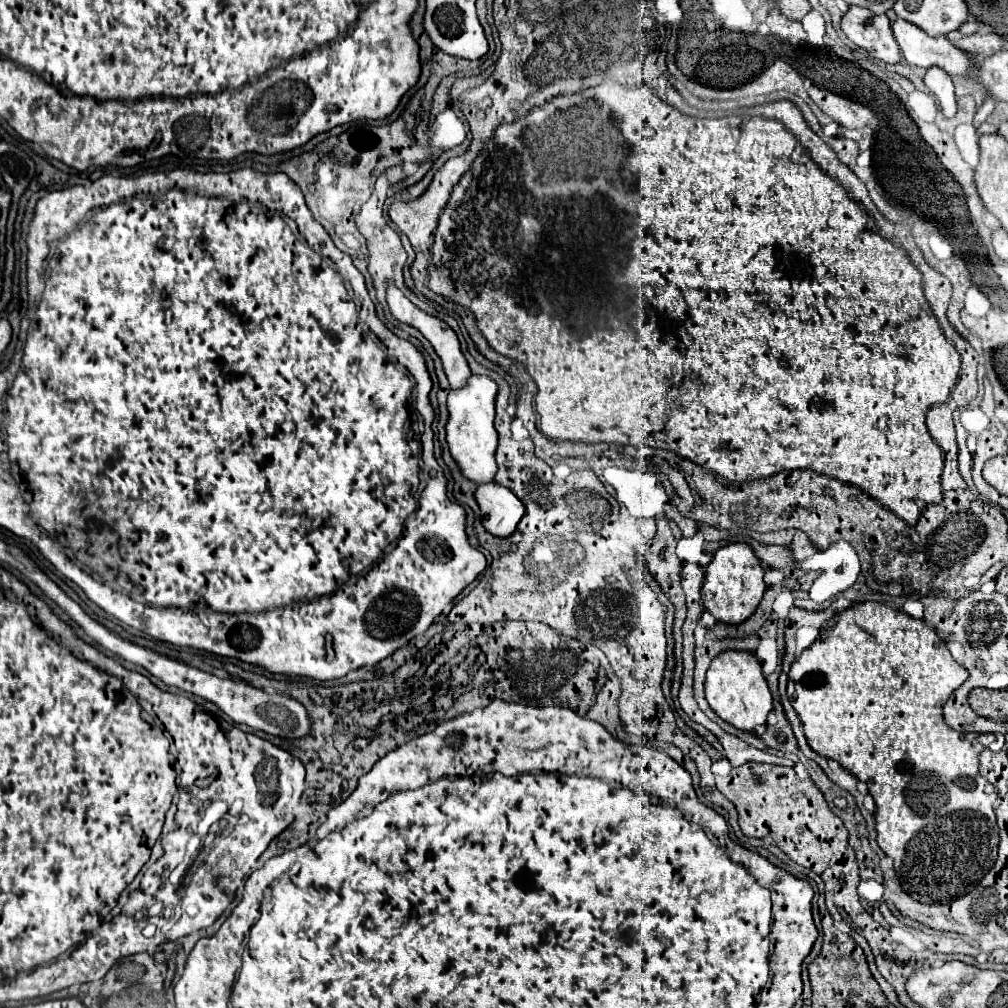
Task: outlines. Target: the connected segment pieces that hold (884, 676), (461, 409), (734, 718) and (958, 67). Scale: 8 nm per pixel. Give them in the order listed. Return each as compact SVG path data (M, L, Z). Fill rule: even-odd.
M860 602L854 608L848 608L848 610L842 610L842 612L834 614L830 618L828 626L818 636L818 642L814 642L814 646L804 650L796 658L796 662L792 664L792 668L788 672L788 700L790 700L796 714L802 720L808 744L820 756L826 756L826 758L832 758L832 760L840 762L860 782L866 782L868 792L872 794L872 798L876 802L876 808L878 808L876 810L878 846L894 860L894 870L896 870L896 876L898 876L898 880L902 884L902 890L906 894L910 894L916 902L922 902L922 904L948 904L948 902L952 902L956 898L962 898L988 874L988 870L994 866L994 862L998 858L998 840L1000 840L1000 836L998 836L998 824L996 824L996 814L994 814L994 800L996 800L998 792L978 772L978 754L984 750L984 746L976 740L978 738L976 734L972 734L972 732L970 734L956 732L950 726L946 726L946 722L942 718L942 706L946 704L950 694L960 684L966 682L966 678L968 678L968 670L964 666L960 666L952 658L946 644L938 638L938 634L932 628L928 628L924 624L924 620L916 620L916 618L904 614L902 610L894 610L894 608L884 606L880 602Z
M470 376L470 382L462 390L452 390L448 394L450 420L446 424L446 442L462 476L476 484L492 482L498 472L494 460L498 446L498 432L494 430L494 396L496 384L486 376Z
M722 652L712 660L706 674L706 700L710 708L728 724L744 732L754 732L758 726L766 724L766 716L772 710L772 694L762 674L762 666L750 652Z
M898 18L892 22L894 38L900 46L904 60L912 66L932 68L938 66L950 76L970 78L970 70L974 68L974 58L966 52L958 50L946 36L928 36L922 28Z

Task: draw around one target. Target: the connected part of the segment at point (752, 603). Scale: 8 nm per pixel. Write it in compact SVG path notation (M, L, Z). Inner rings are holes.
M738 542L738 544L728 544L720 548L714 554L714 560L710 562L702 584L702 602L706 610L716 618L716 622L742 624L754 614L754 610L762 600L762 594L766 590L762 576L764 576L764 570L748 544Z

